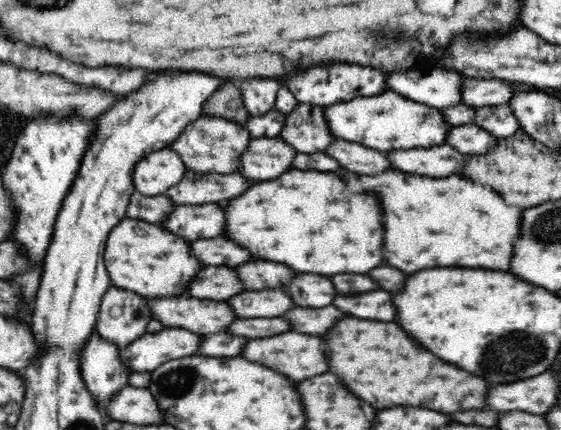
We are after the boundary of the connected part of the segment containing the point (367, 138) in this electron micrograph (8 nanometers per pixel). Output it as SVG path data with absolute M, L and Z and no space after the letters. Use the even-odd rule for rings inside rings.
M385 92L381 96L355 98L349 102L341 102L325 108L325 118L329 120L331 132L339 140L359 142L367 148L381 150L383 154L395 150L415 150L415 148L431 148L445 146L449 132L455 128L447 122L445 114L427 104L405 98L397 92Z

